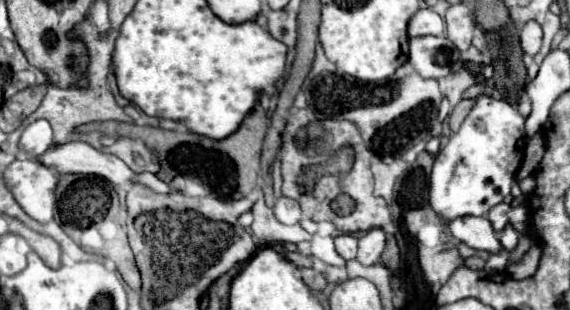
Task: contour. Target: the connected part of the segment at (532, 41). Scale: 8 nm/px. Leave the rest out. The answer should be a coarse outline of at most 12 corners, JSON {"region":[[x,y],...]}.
{"region":[[537,21],[521,27],[521,47],[527,55],[537,55],[543,31]]}

